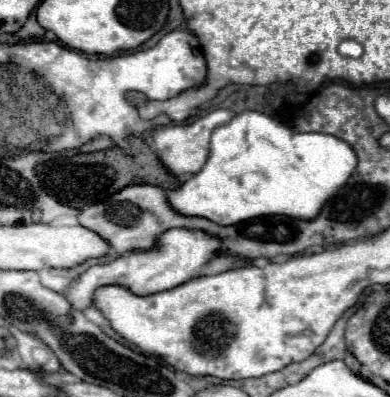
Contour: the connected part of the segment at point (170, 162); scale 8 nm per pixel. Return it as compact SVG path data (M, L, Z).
M215 110L209 112L205 118L199 118L191 124L169 124L169 126L161 126L155 128L151 132L151 148L157 152L161 164L167 168L169 174L173 176L183 176L183 174L195 174L201 170L201 166L205 164L207 156L209 156L209 138L211 138L211 130L215 130L215 126L221 126L223 122L227 122L227 118L231 118L231 110Z

